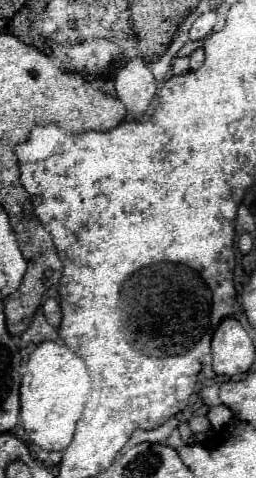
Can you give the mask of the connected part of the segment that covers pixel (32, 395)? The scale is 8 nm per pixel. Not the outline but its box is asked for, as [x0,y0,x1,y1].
[22,340,90,450]

